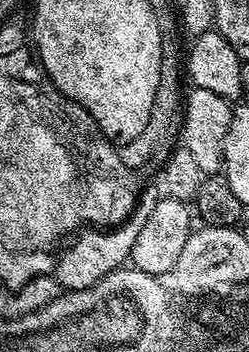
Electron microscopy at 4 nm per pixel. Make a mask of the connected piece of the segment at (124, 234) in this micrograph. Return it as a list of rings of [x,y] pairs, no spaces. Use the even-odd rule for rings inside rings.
[[[153,185],[145,187],[133,212],[116,229],[85,229],[72,240],[74,243],[62,253],[61,260],[57,263],[57,276],[55,276],[56,282],[65,291],[87,289],[103,277],[110,275],[111,272],[126,266],[131,249],[135,245],[135,237],[139,237],[144,223],[147,222],[147,217],[155,209],[155,201],[159,197],[159,191],[158,188],[156,191],[153,187]]]

